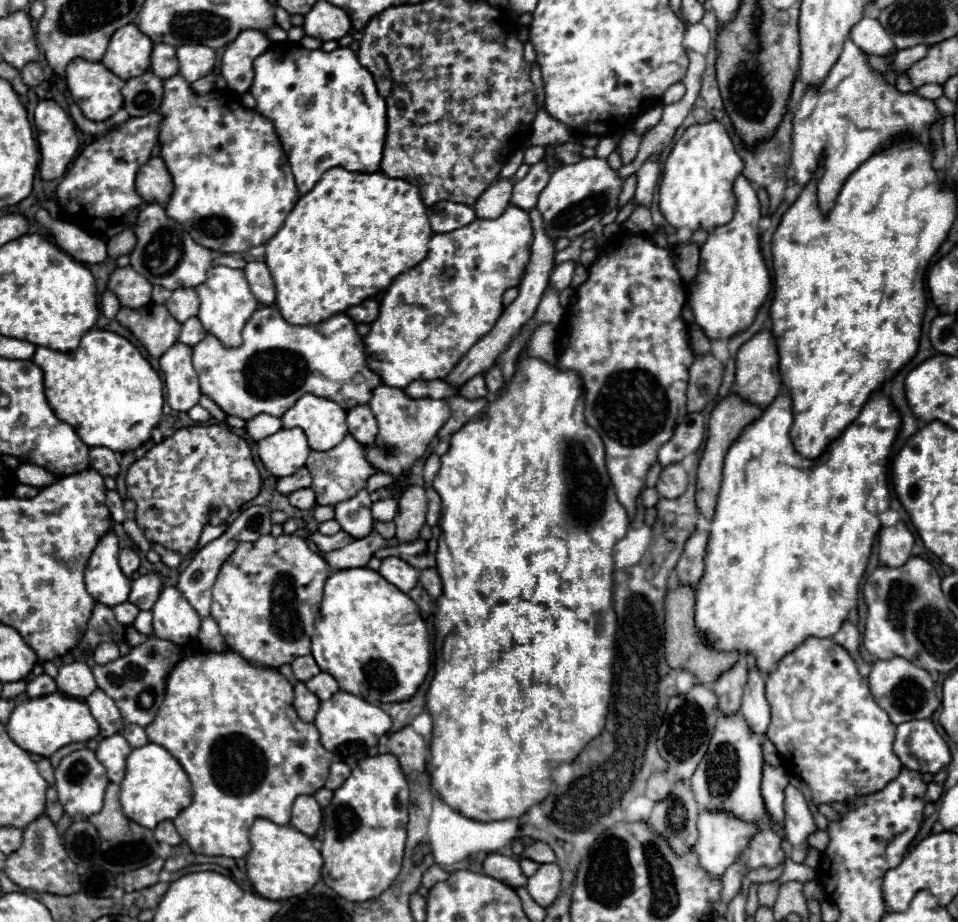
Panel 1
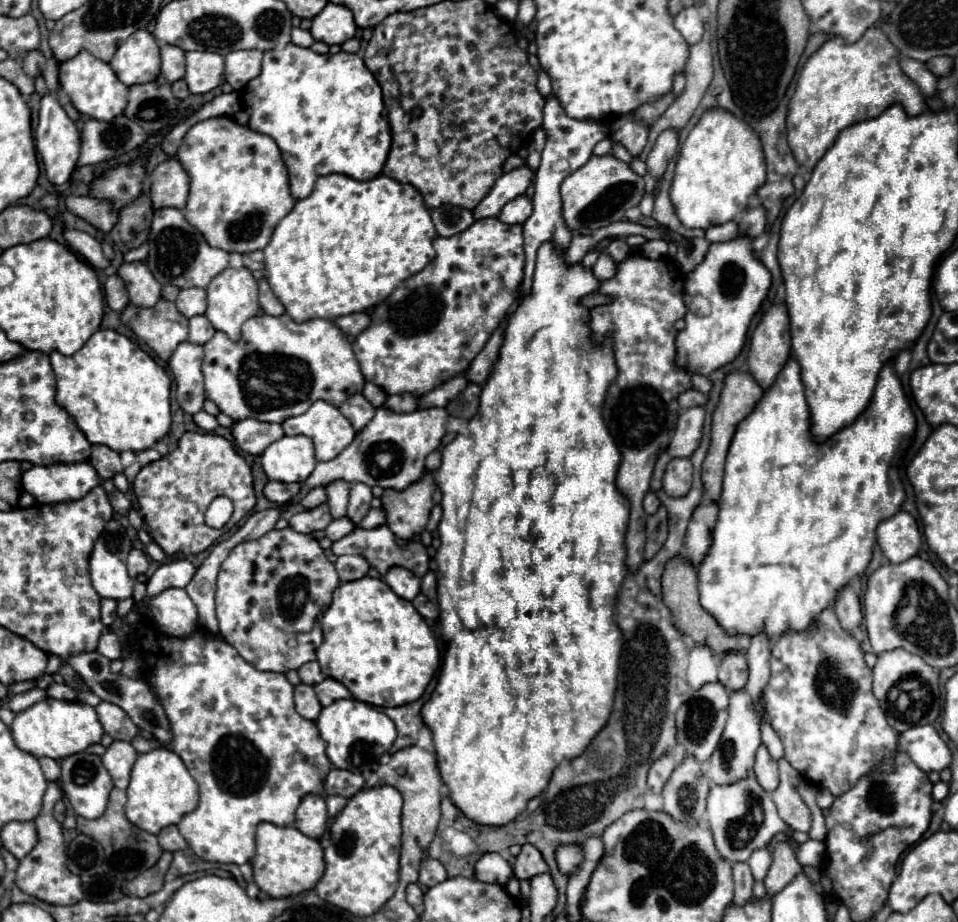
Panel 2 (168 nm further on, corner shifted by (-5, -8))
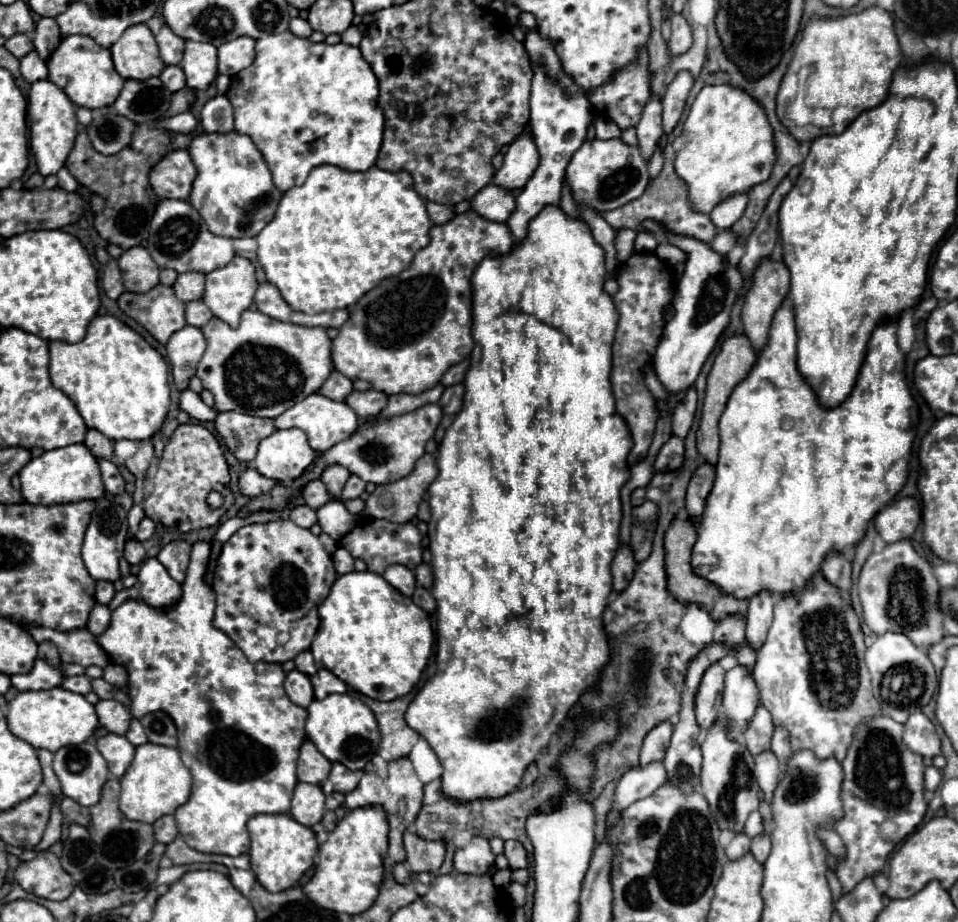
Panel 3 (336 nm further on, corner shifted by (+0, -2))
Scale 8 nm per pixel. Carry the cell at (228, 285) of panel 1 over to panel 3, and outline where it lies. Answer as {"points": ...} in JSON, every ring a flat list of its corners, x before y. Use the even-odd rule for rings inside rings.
{"points":[[235,256,229,264,207,274,203,302,209,306,213,316,237,328,239,316,251,306,255,290,257,280,253,262]]}

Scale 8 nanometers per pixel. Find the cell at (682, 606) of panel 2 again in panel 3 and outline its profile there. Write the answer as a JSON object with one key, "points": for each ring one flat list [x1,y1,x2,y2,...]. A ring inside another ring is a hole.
{"points":[[677,516,667,534,665,534,665,568,667,568,667,586,669,586,669,592,681,600,681,602,697,602,701,604,715,620,721,618,721,614,733,614,733,610,741,610,741,614,745,614,747,610,747,604,749,600,745,598,735,598,735,596,729,596,729,594,721,594,721,590,711,584,709,580,697,576,691,568,691,548,697,540,697,526,695,522,689,518,689,516]]}

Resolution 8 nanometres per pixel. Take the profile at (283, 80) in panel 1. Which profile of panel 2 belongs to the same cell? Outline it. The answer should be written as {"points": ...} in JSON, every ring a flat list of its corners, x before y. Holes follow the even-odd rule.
{"points":[[296,44,264,52,262,72,242,90,242,104,250,114,248,126,268,134,278,144,296,200,310,196,318,176,338,172,354,180,372,180,384,168,390,152,388,114,382,102,382,90,358,54,316,54,310,48,300,48]]}

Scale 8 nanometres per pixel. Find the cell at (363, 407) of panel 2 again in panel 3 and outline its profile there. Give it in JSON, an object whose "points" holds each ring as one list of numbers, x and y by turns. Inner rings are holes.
{"points":[[333,370,329,374,329,378,323,382,323,386,319,388,319,394,325,394,331,400,341,400,343,402,345,394,349,394,349,390,353,390,353,382,349,382,349,378,345,378,337,370]]}

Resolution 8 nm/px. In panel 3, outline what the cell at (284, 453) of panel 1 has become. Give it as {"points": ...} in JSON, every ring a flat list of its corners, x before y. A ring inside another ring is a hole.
{"points":[[275,430,269,438,261,440,255,470,271,480,287,482,299,478,313,458,315,452,309,446,303,430]]}

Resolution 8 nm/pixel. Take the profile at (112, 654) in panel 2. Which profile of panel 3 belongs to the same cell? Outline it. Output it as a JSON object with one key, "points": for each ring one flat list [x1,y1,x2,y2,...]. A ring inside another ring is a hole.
{"points":[[95,602,95,606,93,606,91,612,89,612,87,628,89,628,89,632,91,632,93,636,97,636,97,634,101,634,101,632,109,626,109,620,111,620,111,610,109,610,109,606]]}

